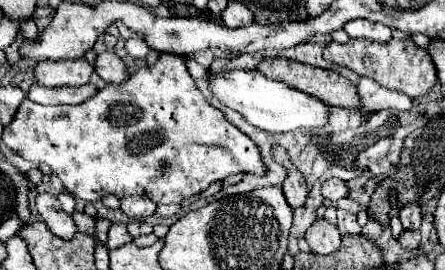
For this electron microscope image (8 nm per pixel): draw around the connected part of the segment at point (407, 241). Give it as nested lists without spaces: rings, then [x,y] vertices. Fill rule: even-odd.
[[[403,230],[397,242],[399,242],[399,244],[405,248],[405,250],[413,252],[413,250],[419,246],[419,240],[421,240],[421,236],[419,236],[419,230]]]

